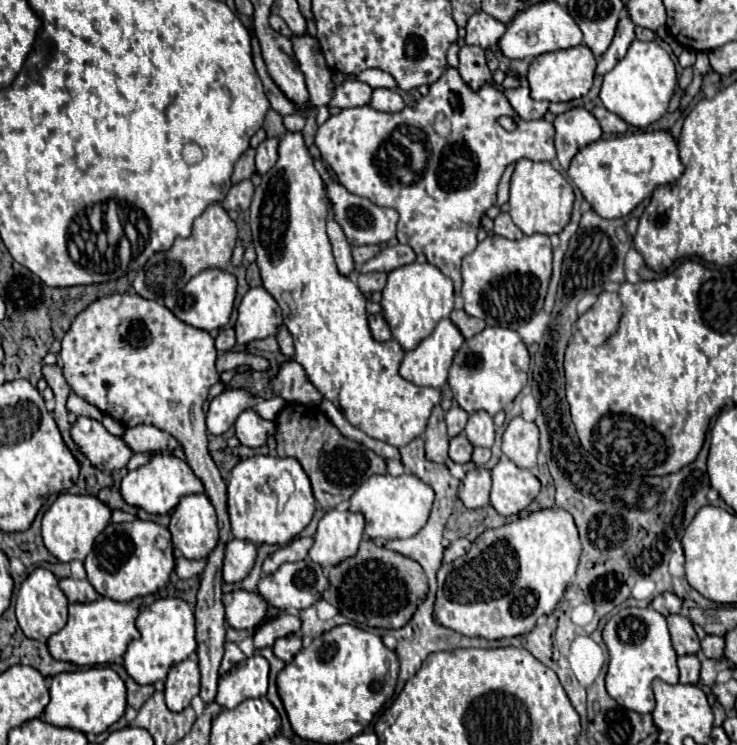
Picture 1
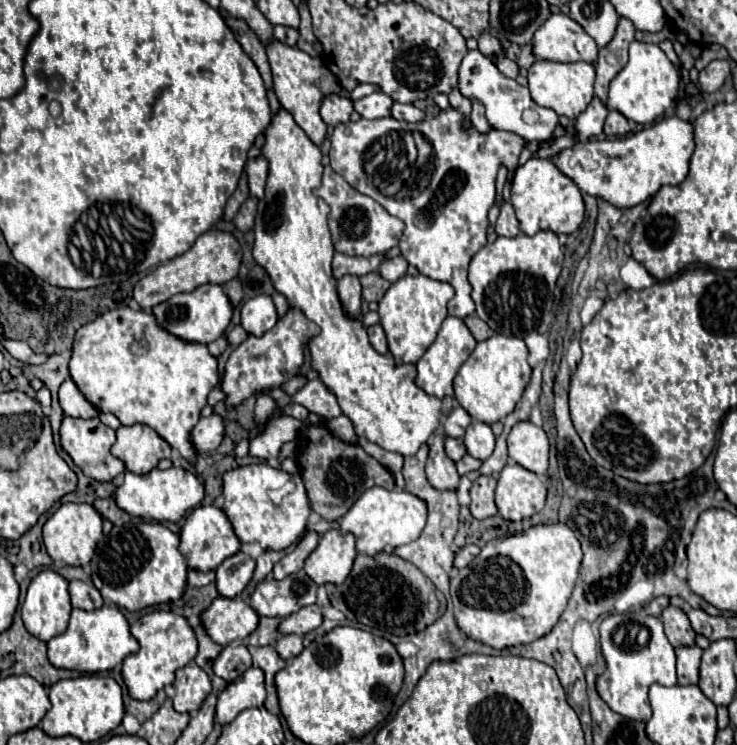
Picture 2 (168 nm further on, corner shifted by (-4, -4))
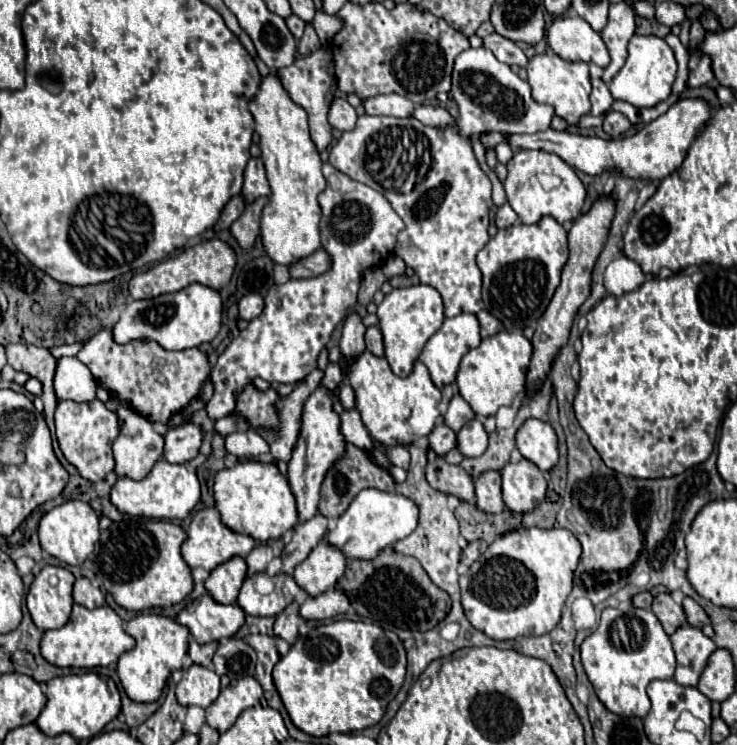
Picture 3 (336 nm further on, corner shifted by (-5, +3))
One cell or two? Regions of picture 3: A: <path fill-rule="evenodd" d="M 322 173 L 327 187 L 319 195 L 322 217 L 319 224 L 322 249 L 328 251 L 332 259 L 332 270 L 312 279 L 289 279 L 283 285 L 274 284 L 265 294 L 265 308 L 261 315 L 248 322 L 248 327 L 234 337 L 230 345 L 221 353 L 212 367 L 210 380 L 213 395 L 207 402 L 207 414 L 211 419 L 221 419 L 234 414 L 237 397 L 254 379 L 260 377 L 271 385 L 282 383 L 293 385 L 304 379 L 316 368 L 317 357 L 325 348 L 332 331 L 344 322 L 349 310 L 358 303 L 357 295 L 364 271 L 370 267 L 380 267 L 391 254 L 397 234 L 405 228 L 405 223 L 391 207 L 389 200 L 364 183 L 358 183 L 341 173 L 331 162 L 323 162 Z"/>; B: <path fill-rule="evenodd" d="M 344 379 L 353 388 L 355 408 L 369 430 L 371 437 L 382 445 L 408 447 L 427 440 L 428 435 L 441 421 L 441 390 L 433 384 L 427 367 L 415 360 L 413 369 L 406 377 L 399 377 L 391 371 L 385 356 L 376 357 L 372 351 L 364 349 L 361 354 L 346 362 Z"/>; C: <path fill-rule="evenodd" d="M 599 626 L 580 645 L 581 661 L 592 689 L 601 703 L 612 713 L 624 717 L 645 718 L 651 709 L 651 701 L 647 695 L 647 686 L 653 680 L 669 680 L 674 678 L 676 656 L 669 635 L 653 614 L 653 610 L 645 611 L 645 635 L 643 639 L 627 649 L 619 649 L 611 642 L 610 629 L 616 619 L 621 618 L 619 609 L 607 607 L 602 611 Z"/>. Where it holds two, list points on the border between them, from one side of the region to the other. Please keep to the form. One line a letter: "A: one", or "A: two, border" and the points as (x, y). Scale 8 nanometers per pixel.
A: one
B: one
C: one

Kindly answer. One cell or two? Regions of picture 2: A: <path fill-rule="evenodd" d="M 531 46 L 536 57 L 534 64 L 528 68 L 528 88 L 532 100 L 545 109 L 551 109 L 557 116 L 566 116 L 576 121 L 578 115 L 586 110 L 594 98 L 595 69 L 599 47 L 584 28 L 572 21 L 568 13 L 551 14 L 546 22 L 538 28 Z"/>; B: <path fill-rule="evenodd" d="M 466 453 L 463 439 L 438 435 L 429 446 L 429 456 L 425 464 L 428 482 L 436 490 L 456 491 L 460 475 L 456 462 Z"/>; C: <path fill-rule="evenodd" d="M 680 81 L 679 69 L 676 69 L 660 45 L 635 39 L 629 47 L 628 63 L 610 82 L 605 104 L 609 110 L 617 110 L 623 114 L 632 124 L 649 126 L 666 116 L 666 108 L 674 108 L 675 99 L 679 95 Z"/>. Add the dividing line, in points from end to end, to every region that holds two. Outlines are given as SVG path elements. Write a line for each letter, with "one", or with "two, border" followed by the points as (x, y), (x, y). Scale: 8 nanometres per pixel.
A: two, border (536, 59), (550, 59), (563, 63), (581, 60), (593, 65)
B: two, border (445, 437), (443, 440), (443, 451), (455, 463)
C: one

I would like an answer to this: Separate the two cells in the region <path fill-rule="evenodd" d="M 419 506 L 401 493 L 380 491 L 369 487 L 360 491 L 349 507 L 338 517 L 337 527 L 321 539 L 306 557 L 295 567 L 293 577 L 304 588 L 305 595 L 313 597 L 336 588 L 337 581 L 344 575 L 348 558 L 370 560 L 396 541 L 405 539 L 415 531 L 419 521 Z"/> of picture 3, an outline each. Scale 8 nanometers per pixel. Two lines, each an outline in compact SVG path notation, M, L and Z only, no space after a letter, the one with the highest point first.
M369 487L360 491L349 507L338 517L337 527L326 537L334 547L345 552L347 558L370 560L396 541L405 539L415 531L419 521L419 506L401 493L380 491Z
M324 538L295 567L292 576L304 588L305 595L315 597L328 589L336 588L337 581L345 573L347 563L345 552Z

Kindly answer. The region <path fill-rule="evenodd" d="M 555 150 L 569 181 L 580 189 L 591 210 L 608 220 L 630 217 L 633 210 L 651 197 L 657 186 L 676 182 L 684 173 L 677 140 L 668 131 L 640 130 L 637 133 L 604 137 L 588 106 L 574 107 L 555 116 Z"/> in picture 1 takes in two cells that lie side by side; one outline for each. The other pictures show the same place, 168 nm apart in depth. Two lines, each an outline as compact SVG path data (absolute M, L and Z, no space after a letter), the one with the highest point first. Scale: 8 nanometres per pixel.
M588 106L574 107L555 117L555 150L562 170L567 172L579 150L604 138L603 130Z
M640 130L637 133L601 138L579 150L567 168L569 181L580 189L591 210L608 220L630 217L633 210L651 197L657 186L676 182L684 173L677 140L668 131Z

